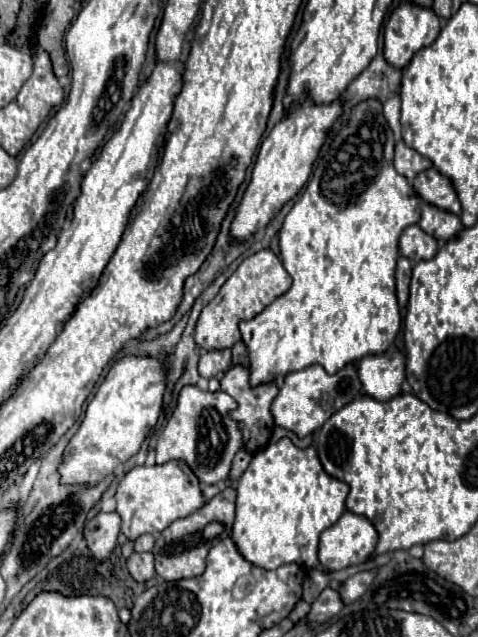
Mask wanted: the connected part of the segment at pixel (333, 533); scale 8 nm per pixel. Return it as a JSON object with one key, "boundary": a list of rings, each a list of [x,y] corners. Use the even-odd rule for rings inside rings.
{"boundary":[[[345,511],[335,525],[321,533],[319,563],[325,571],[341,571],[347,565],[365,563],[377,545],[375,527],[361,515]]]}

